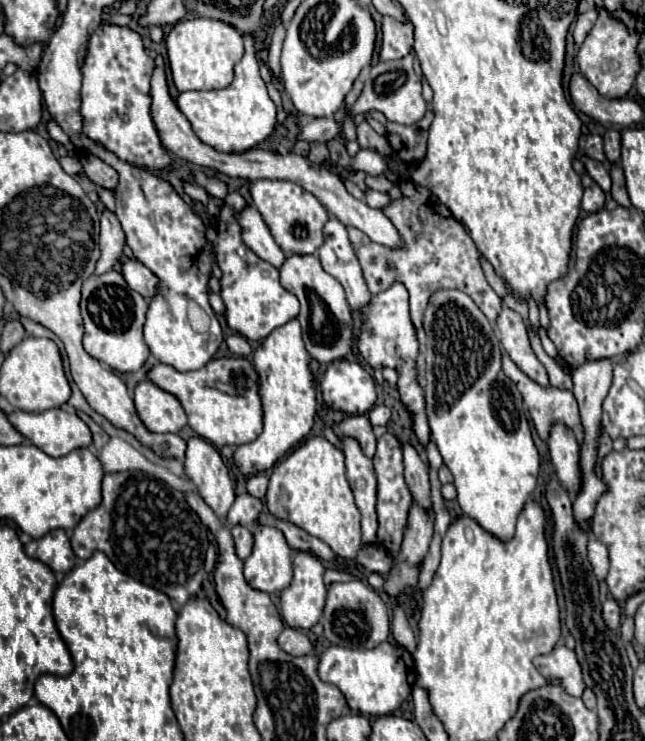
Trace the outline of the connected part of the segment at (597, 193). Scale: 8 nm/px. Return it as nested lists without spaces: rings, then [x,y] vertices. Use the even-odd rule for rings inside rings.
[[[593,183],[591,187],[585,189],[585,193],[583,193],[583,201],[581,201],[581,207],[583,207],[587,213],[595,213],[595,211],[603,209],[603,205],[605,205],[605,193],[601,191],[599,185]]]

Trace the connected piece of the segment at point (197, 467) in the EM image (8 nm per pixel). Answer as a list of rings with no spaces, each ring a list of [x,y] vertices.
[[[201,437],[189,439],[185,455],[185,473],[195,483],[203,501],[215,511],[219,519],[225,521],[235,501],[235,491],[219,451]]]

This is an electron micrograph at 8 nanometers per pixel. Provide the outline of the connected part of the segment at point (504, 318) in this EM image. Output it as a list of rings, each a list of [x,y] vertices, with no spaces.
[[[503,309],[499,313],[499,319],[497,319],[497,331],[499,331],[501,345],[509,353],[511,361],[529,379],[533,379],[541,387],[549,387],[549,375],[547,375],[543,363],[537,359],[535,351],[531,349],[529,335],[527,335],[527,329],[523,325],[523,319],[515,311]]]

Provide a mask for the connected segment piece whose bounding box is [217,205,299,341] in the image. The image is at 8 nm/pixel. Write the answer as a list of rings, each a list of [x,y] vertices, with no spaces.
[[[223,205],[217,219],[217,263],[223,271],[219,283],[221,299],[225,303],[225,319],[235,333],[247,337],[249,341],[263,341],[273,329],[289,323],[299,315],[299,301],[295,299],[295,295],[281,287],[279,271],[259,259],[243,243],[237,215],[239,213],[233,207]]]

